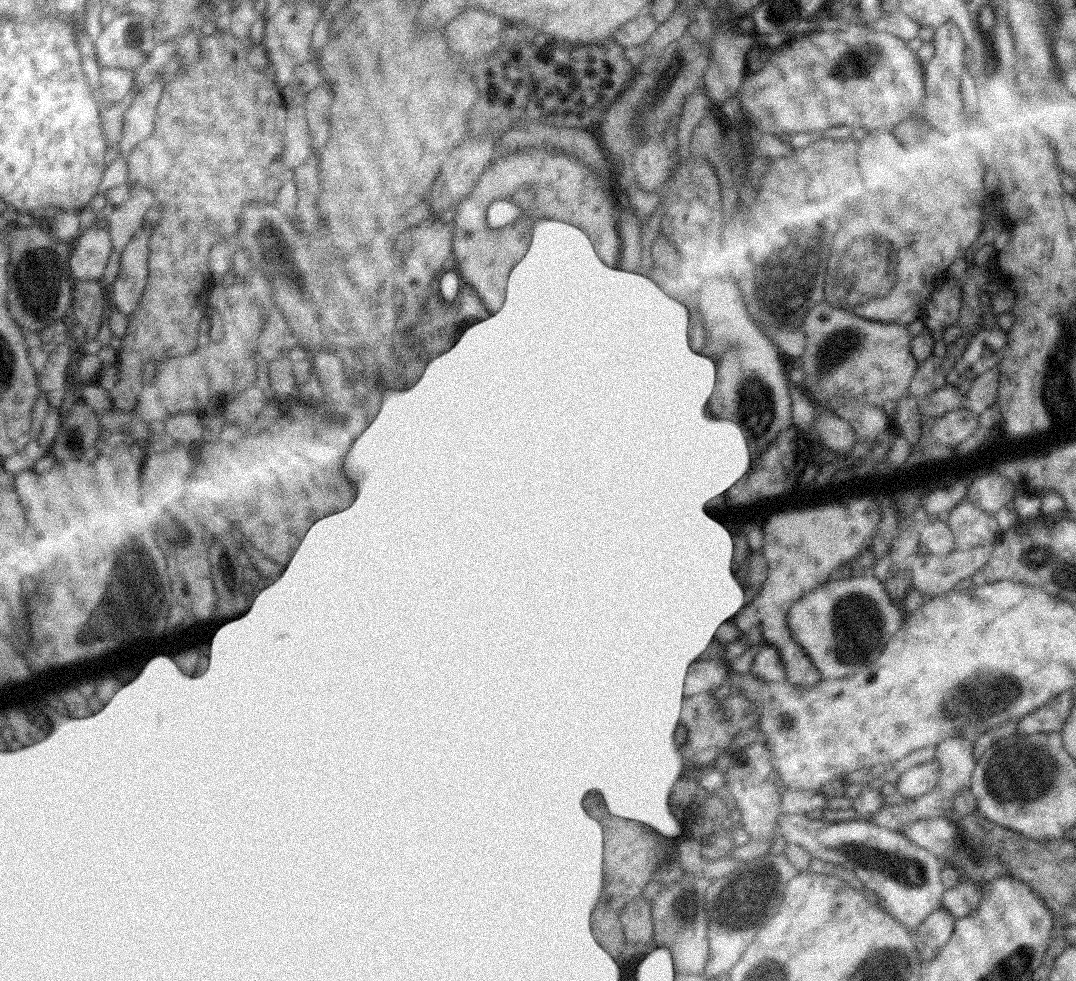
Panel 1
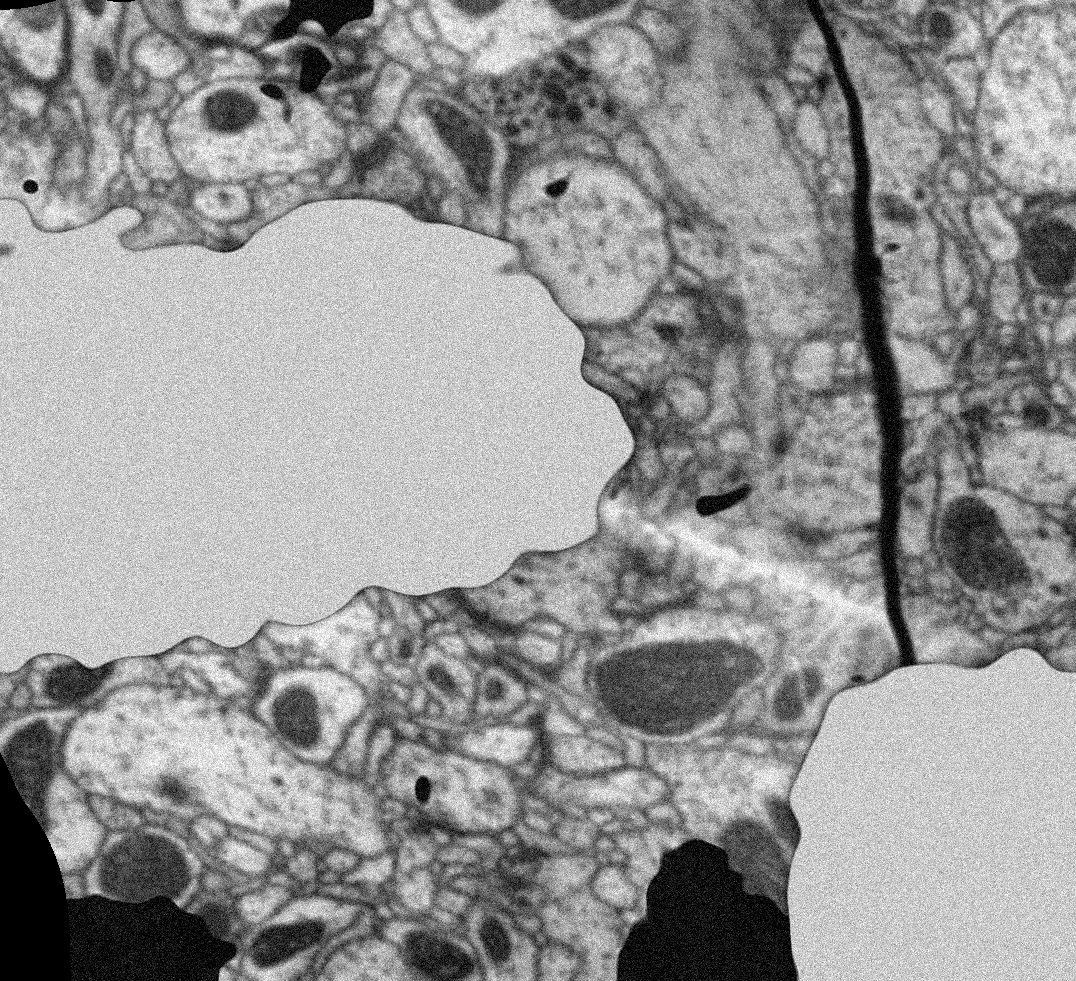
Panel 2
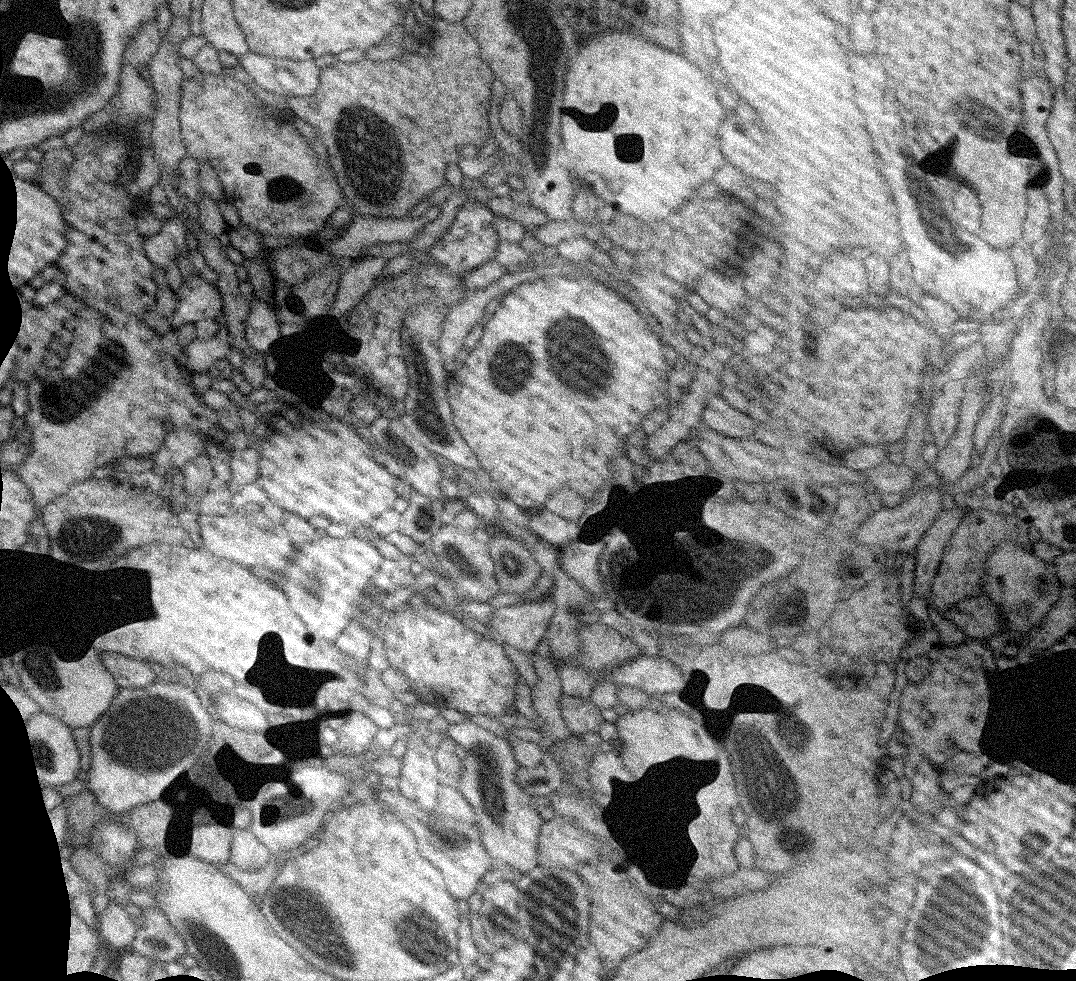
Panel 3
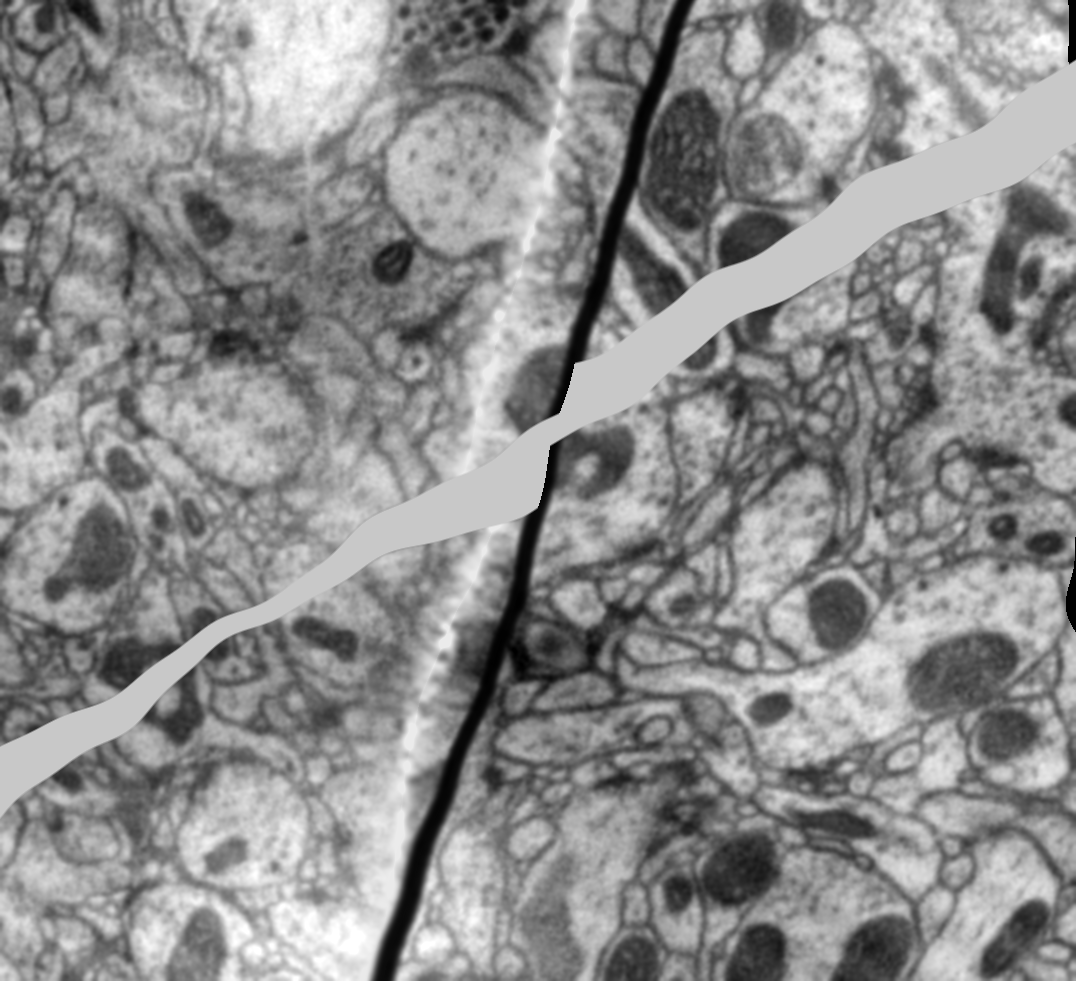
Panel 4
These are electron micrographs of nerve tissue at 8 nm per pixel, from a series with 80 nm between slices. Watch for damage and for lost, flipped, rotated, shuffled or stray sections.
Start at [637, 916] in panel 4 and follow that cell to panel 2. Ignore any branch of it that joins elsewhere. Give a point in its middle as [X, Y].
[557, 966]

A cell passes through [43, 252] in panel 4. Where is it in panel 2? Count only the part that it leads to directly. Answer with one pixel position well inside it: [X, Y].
[959, 278]

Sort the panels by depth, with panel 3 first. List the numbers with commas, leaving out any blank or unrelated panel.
3, 2, 1, 4

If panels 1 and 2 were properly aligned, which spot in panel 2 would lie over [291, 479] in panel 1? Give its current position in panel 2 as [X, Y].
[851, 449]

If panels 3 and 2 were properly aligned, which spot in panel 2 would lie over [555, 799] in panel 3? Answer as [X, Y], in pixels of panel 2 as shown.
[553, 916]

